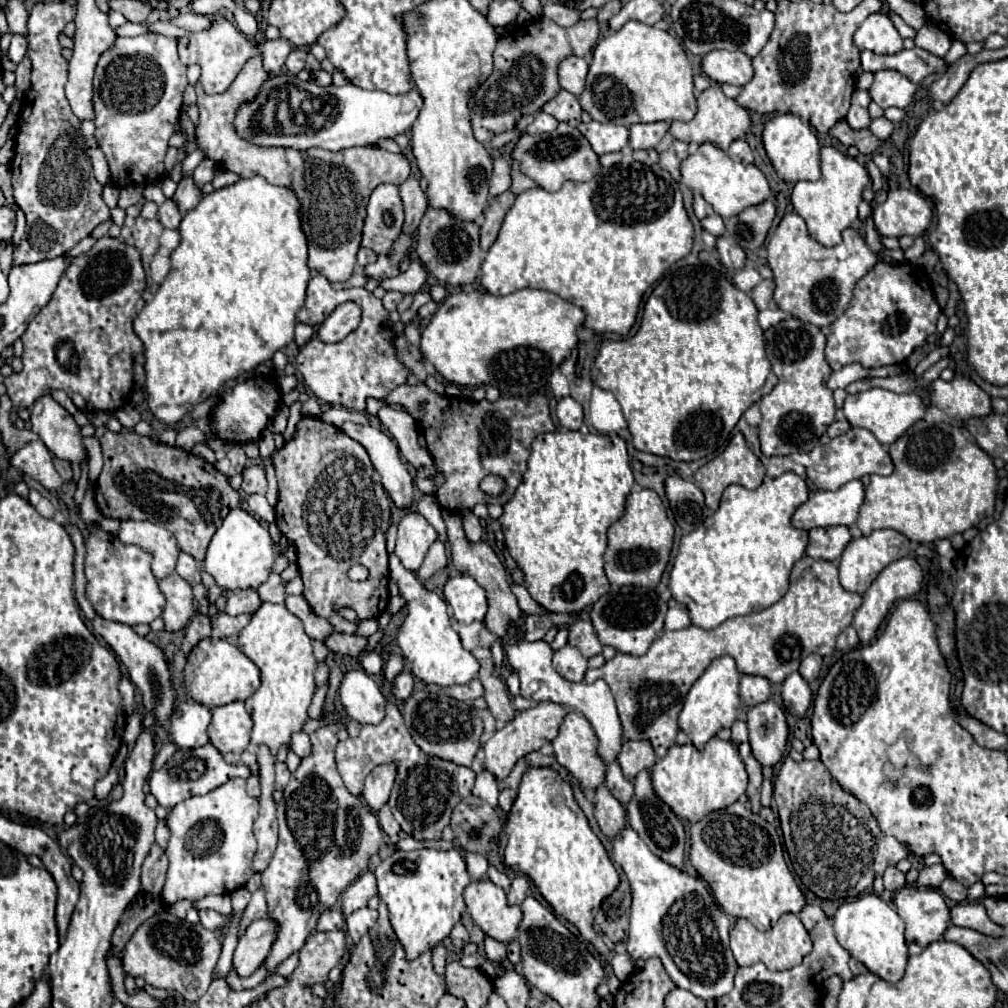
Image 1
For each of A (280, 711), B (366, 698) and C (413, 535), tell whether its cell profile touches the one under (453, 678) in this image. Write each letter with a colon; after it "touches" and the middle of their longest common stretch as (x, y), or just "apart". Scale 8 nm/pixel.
A: apart
B: apart
C: touches (401, 564)

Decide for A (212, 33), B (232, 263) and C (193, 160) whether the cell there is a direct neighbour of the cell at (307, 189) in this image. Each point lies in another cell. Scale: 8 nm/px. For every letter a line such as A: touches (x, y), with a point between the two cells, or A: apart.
A: touches (233, 80)
B: touches (300, 210)
C: touches (202, 150)

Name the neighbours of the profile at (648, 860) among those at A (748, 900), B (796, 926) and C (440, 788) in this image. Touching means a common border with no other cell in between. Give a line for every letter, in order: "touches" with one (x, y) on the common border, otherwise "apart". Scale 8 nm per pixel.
A: touches (713, 896)
B: touches (729, 945)
C: apart

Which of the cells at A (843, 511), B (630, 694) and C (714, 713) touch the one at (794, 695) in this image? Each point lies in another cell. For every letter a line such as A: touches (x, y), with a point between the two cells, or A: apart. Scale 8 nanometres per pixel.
A: apart
B: touches (787, 676)
C: apart

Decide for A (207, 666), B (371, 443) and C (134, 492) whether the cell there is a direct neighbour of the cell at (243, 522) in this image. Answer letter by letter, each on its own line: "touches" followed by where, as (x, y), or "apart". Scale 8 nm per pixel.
A: apart
B: apart
C: touches (218, 528)

